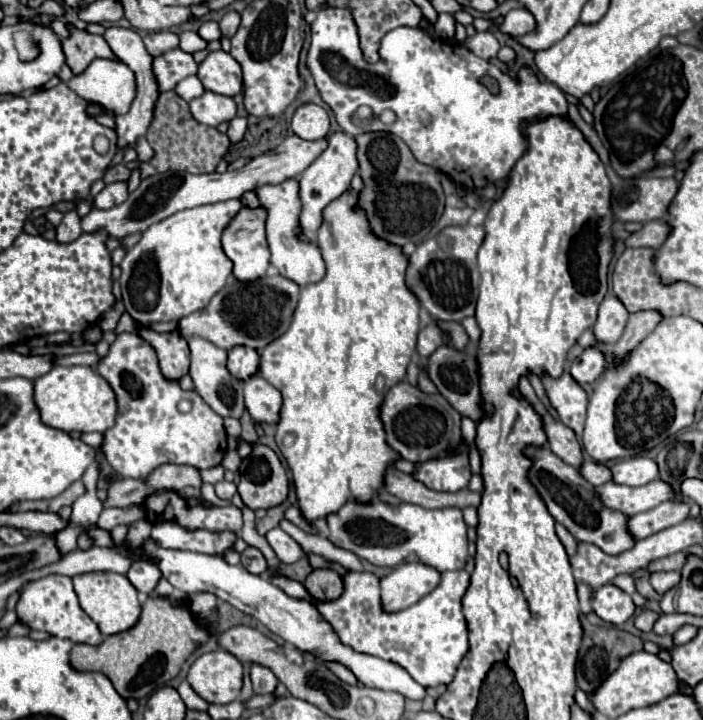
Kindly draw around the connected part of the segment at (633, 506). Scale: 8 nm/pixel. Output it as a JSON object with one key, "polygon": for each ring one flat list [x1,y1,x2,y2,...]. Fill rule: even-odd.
{"polygon":[[655,479,653,483,647,483,645,487,625,487,625,485,609,481,597,487,597,493,605,507,621,511,629,517,649,511,663,501,675,499,673,487,669,487,669,483,661,483,661,479]]}

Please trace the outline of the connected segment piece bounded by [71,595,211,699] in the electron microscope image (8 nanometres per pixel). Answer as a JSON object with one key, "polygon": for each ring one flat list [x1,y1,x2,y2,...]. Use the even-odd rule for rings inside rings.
{"polygon":[[149,595,143,603,139,621,131,629,105,637,101,645,73,645,71,665,77,671,105,673,123,699,141,699,171,681,181,671,185,659,195,651,195,647,205,643,209,635,211,629,195,621,193,611,183,597,171,599]]}

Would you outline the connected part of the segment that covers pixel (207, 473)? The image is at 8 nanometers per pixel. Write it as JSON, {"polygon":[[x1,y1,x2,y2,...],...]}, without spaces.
{"polygon":[[217,465,217,467,201,471,201,481,203,483,217,483,217,481,223,479,223,475,225,475,225,469,221,465]]}

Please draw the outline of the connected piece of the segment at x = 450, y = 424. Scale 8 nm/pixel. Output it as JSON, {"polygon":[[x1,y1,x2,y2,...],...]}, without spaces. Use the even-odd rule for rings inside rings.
{"polygon":[[399,381,387,391,379,407,379,417,383,421,389,447,411,463,443,457,461,441,461,415,453,411,451,403,441,393,427,395,405,381]]}

